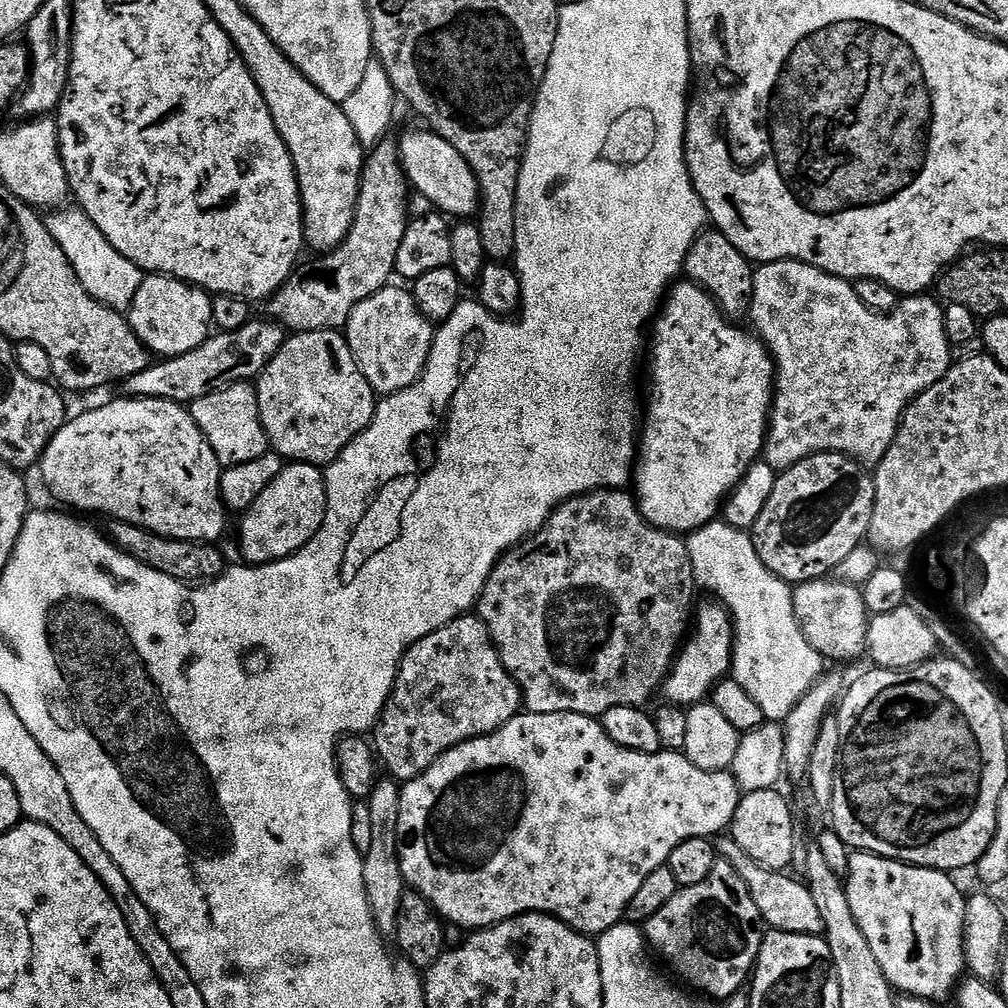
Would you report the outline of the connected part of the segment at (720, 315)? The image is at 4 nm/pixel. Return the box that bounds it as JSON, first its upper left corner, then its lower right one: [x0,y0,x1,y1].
[634,282,776,534]

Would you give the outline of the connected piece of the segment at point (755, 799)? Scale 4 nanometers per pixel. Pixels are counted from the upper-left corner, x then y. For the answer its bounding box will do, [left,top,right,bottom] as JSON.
[730,787,797,872]

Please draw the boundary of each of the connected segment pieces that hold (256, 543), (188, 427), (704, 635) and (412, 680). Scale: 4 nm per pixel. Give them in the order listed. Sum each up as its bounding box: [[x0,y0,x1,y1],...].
[[240,463,326,565],[38,398,229,542],[662,602,732,706],[374,614,522,782]]

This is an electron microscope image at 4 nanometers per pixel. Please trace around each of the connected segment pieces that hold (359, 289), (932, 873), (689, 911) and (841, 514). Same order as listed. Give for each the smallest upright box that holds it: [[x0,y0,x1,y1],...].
[[267,138,410,333],[844,851,966,1002],[643,858,765,1002],[750,452,875,586]]

